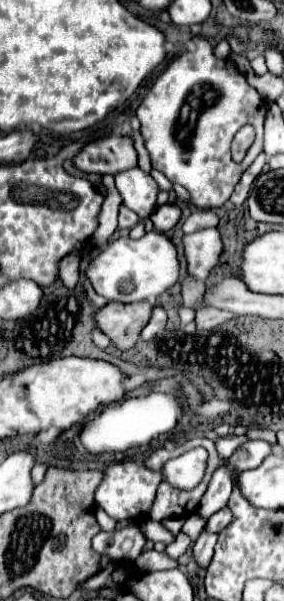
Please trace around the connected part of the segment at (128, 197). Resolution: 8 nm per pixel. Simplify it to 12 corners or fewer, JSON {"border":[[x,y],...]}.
{"border":[[138,167],[114,179],[124,205],[148,219],[160,193]]}

